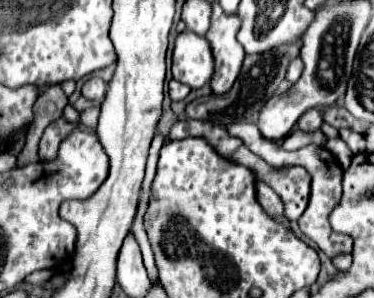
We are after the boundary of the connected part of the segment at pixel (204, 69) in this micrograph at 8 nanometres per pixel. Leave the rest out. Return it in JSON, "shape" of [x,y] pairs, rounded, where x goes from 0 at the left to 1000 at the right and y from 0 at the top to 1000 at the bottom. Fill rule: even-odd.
{"shape":[[[508,101],[476,114],[460,181],[460,255],[508,295],[540,295],[572,255],[567,242],[572,195],[551,128]]]}

